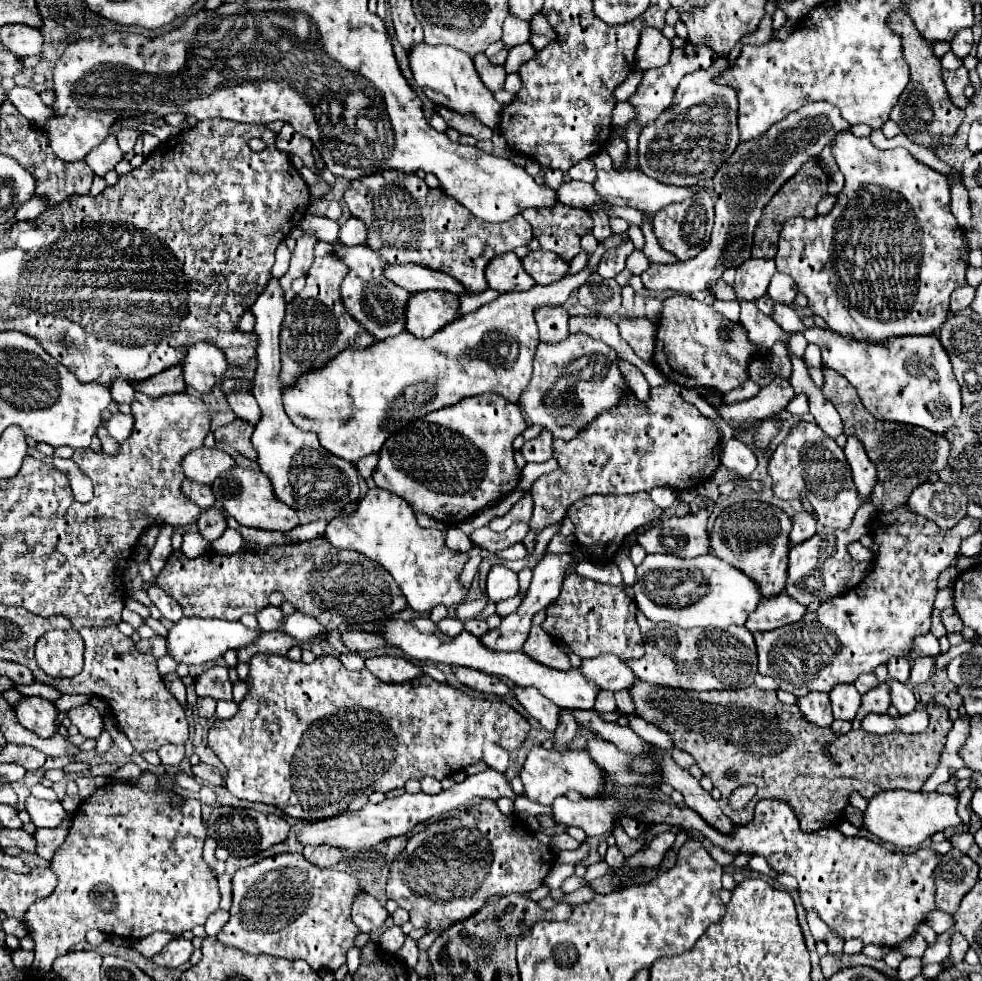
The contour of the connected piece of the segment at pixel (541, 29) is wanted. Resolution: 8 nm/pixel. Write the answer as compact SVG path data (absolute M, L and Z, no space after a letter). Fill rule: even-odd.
M538 13L538 15L534 15L534 17L530 19L530 31L532 31L530 43L532 43L532 47L534 47L536 51L544 49L544 45L552 43L552 37L556 37L556 35L552 33L552 25L548 25L548 21L546 21L546 17L544 17L542 13Z

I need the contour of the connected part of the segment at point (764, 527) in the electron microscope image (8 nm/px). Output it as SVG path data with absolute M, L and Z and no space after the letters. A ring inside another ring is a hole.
M744 501L734 503L726 507L710 535L710 549L712 553L740 569L744 575L748 575L760 589L762 599L776 597L786 587L786 569L788 569L788 549L790 549L790 517L778 509L776 505L762 503L762 501Z

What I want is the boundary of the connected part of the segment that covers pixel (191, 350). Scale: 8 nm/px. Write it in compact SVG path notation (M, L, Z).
M196 343L188 347L180 365L184 381L200 393L210 393L216 381L220 381L228 369L224 353L210 343Z

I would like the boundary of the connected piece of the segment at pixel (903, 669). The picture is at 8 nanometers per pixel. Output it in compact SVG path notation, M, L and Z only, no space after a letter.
M892 657L892 661L888 661L888 677L896 679L900 683L906 683L910 677L910 661L906 657Z

